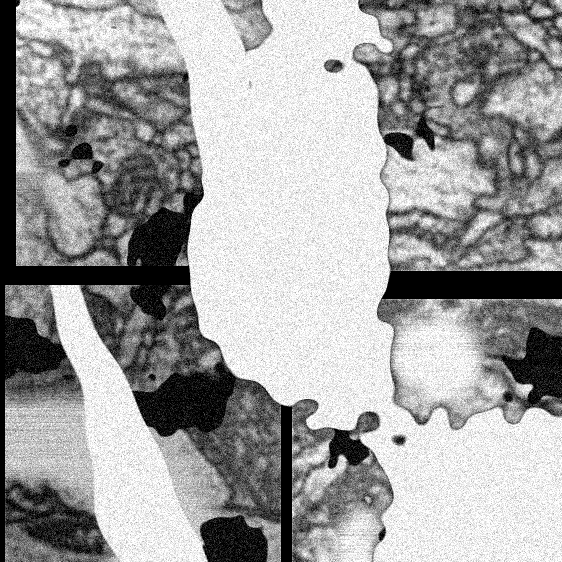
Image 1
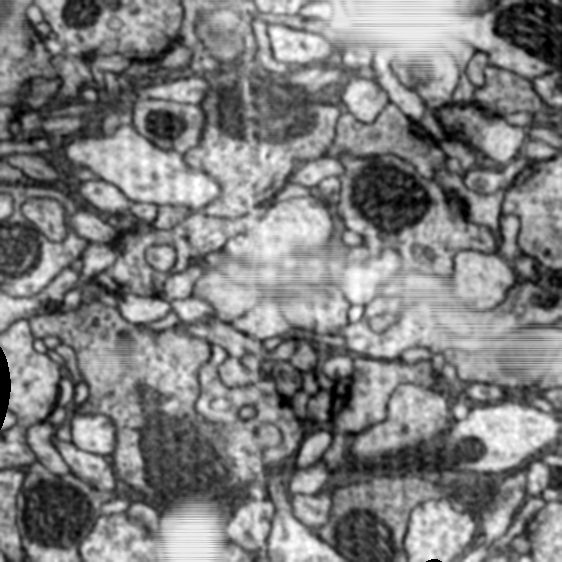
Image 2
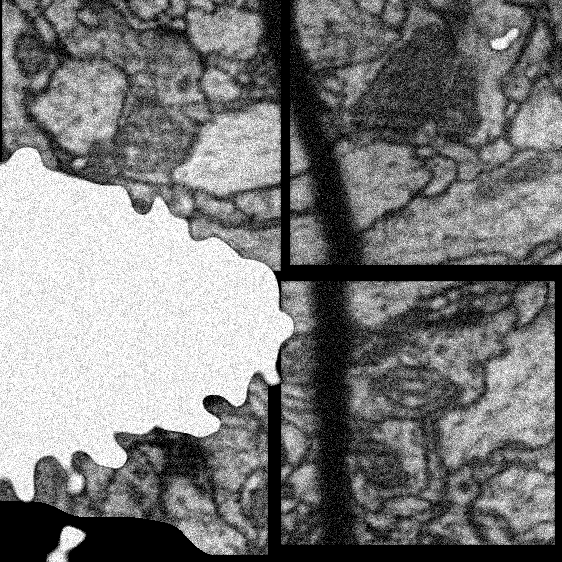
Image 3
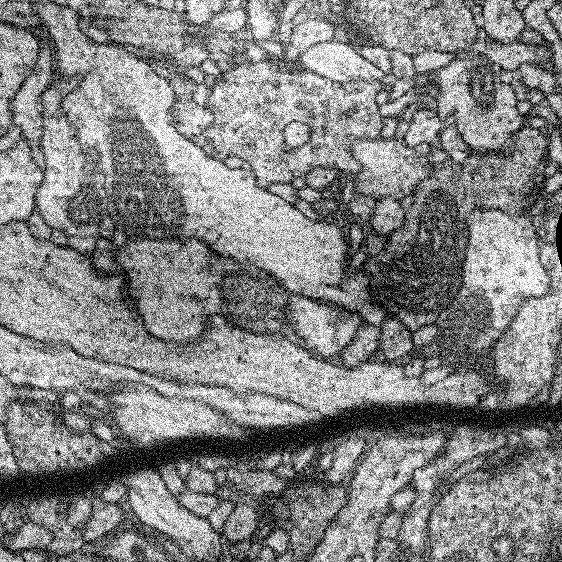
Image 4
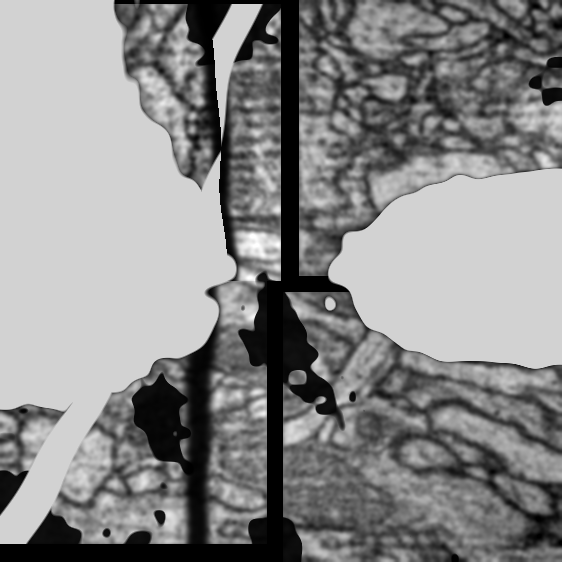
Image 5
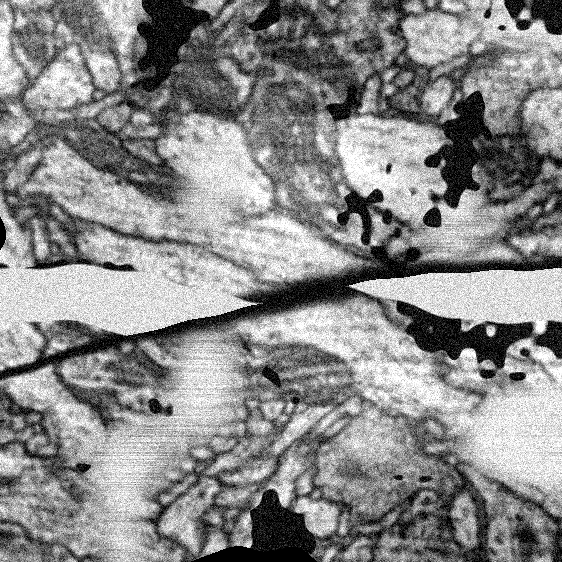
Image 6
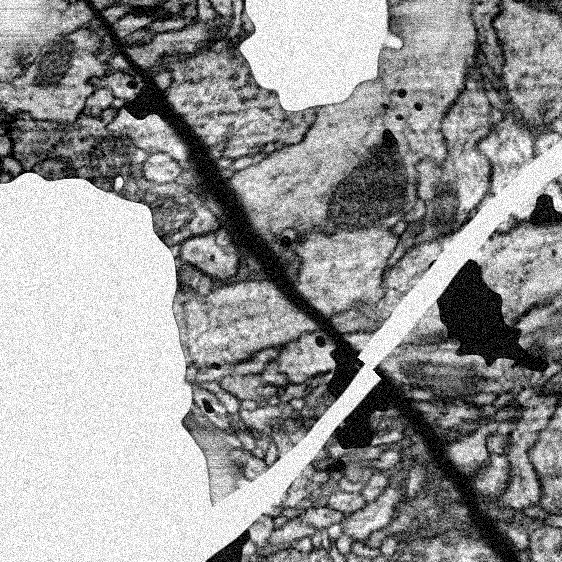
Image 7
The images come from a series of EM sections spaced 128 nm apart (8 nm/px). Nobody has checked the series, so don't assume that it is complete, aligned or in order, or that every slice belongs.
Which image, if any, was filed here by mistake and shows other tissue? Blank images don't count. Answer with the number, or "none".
2

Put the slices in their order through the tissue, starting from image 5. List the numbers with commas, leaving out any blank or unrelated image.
5, 1, 6, 3, 4, 7

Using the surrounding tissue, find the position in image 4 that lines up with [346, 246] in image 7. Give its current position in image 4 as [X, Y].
[178, 269]

